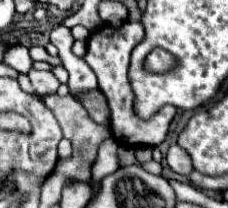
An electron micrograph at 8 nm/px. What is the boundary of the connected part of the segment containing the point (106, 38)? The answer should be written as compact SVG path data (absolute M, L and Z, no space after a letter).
M127 21L120 27L109 27L109 29L97 29L91 33L89 43L87 43L87 53L85 53L85 61L87 65L95 71L97 79L99 79L99 89L105 93L107 101L109 101L109 109L111 109L111 129L113 135L119 143L129 143L131 147L137 145L159 145L163 143L169 125L177 113L177 109L173 105L165 105L161 107L161 111L157 111L157 115L153 119L137 119L137 115L133 115L133 91L129 87L129 79L127 79L127 67L129 67L129 55L131 49L143 39L145 30L140 21Z

